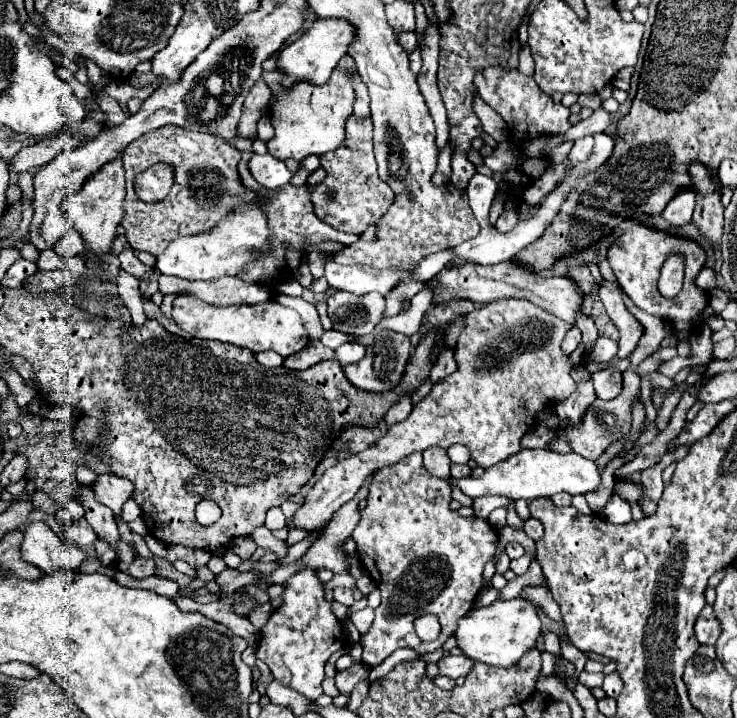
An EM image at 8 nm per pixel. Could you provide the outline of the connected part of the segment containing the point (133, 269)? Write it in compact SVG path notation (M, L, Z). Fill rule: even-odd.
M132 249L122 251L122 253L118 255L118 259L120 259L122 269L128 271L130 275L134 275L138 281L150 281L150 277L154 275L154 267L144 265L142 261L138 261L138 259L134 257L134 251L132 251Z

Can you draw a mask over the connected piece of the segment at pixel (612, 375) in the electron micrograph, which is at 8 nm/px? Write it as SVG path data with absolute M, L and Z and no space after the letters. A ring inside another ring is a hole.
M608 367L604 371L592 373L594 389L600 399L612 399L622 391L622 373L616 367Z

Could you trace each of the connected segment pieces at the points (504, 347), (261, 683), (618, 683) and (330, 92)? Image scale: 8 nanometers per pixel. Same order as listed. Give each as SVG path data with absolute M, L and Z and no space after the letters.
M502 299L488 303L480 309L474 309L466 315L466 329L462 331L458 345L454 349L454 359L458 363L458 369L448 375L444 381L438 381L430 393L418 401L408 415L406 421L400 421L388 429L384 437L378 439L376 445L368 447L362 453L350 455L348 459L336 463L330 467L308 491L304 503L298 507L298 511L292 515L292 527L304 529L304 531L314 531L322 523L328 523L332 515L346 505L356 491L362 487L364 479L370 473L376 473L376 469L384 465L394 465L402 457L414 453L414 451L426 451L430 445L432 447L442 447L448 449L454 443L462 443L470 449L472 459L480 467L492 467L494 463L508 459L510 455L520 451L520 439L522 435L534 427L536 415L550 403L550 401L564 401L574 389L576 381L570 377L570 361L568 357L562 355L560 343L564 335L568 333L570 325L558 319L556 315L534 307L532 303L524 299Z
M256 661L256 667L260 669L260 679L258 679L256 687L258 687L260 695L264 695L264 693L266 693L266 687L268 687L268 685L274 681L274 677L272 677L272 673L268 671L268 667L266 667L262 661Z
M612 671L610 675L606 675L604 685L602 685L602 689L606 691L608 697L618 697L622 687L624 687L624 683L622 683L622 677L618 675L618 671Z
M344 55L336 65L332 77L324 85L314 85L306 81L296 81L292 87L284 87L282 79L286 77L284 71L264 71L262 77L272 89L272 101L268 105L270 121L276 129L274 139L270 139L268 153L278 159L296 159L302 161L308 155L322 155L334 151L344 141L344 125L346 119L352 115L352 107L356 101L356 91L352 87L352 69L356 71L356 63L352 55Z

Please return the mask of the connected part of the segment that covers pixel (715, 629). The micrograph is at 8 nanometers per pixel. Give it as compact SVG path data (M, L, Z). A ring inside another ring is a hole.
M706 605L696 619L696 637L704 645L714 645L720 635L720 623L712 613L712 605Z

